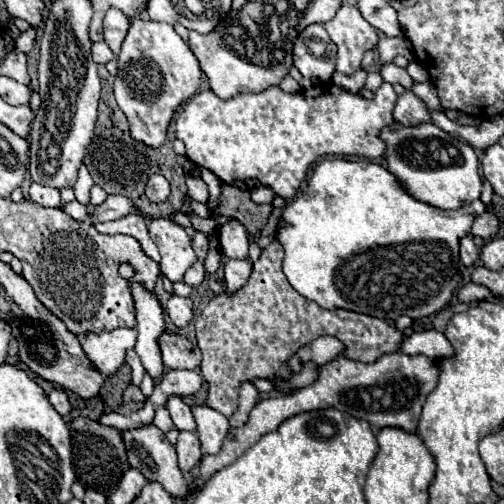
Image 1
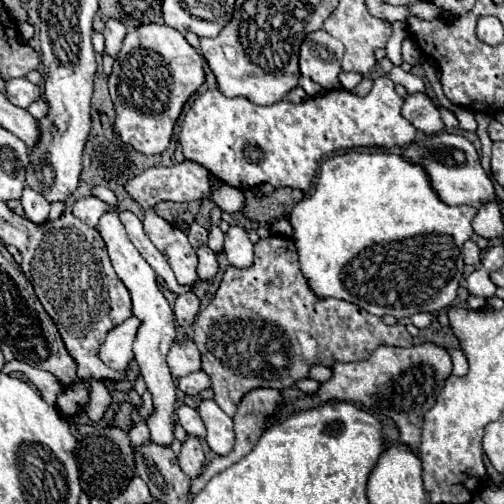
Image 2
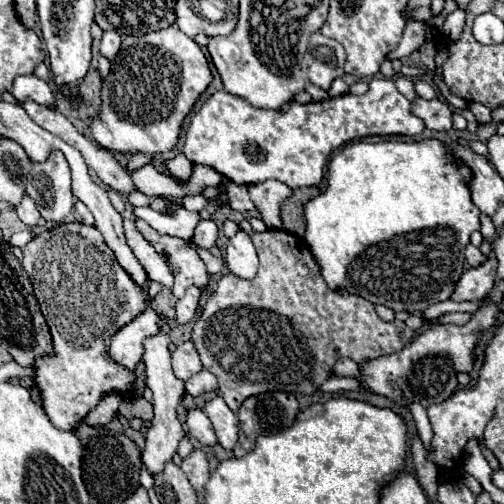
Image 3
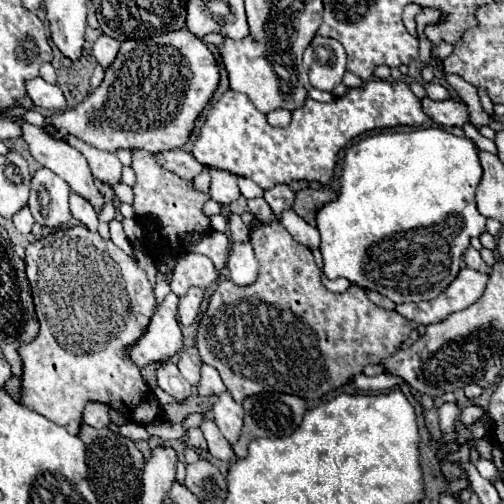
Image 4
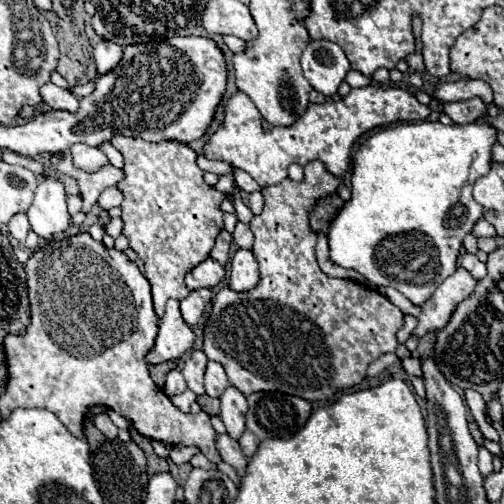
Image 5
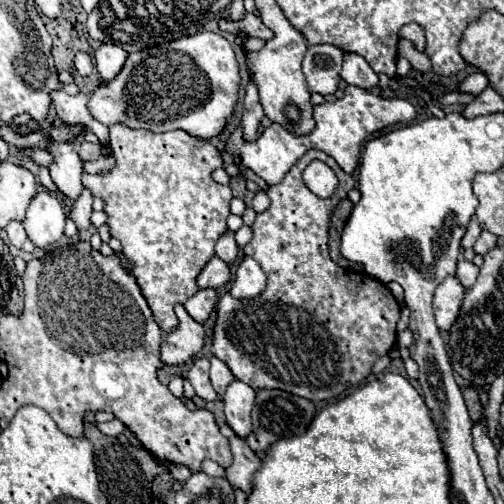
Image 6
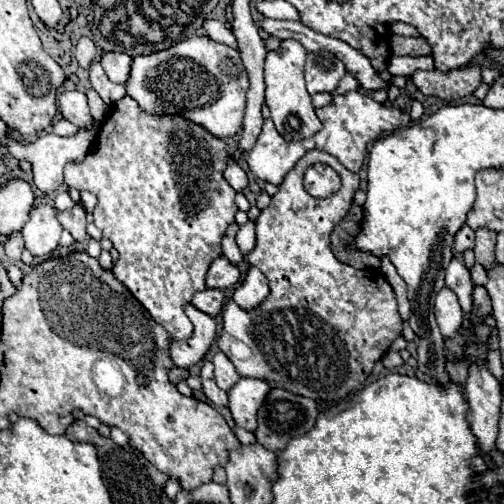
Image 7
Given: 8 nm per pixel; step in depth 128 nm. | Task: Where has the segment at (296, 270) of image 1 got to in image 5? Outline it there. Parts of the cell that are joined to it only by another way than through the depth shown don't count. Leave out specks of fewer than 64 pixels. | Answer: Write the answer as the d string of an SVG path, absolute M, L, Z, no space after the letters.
M440 122L398 124L368 136L354 156L350 178L352 198L330 222L330 260L342 268L360 272L378 288L396 288L412 304L428 300L428 296L456 272L462 238L472 232L474 224L482 218L482 208L472 198L472 186L490 170L490 148L494 142L496 130L484 122L464 126L444 126Z

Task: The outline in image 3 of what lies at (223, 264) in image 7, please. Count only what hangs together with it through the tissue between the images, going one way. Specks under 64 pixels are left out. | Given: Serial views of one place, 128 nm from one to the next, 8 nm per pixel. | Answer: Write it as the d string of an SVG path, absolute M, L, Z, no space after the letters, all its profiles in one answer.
M136 220L136 228L144 234L144 238L156 248L156 252L164 254L174 270L176 282L174 282L174 296L182 298L184 292L190 286L198 286L204 288L208 284L208 272L204 268L204 262L200 260L196 248L192 248L188 244L188 240L182 238L174 238L174 236L166 236L156 232L148 222L144 220Z

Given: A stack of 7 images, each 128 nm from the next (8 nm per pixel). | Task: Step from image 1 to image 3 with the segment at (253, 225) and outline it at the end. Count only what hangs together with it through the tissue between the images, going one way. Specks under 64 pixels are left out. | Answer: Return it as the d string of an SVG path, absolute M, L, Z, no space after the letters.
M310 186L310 188L296 188L292 192L292 196L282 202L280 218L282 218L282 224L284 224L286 232L292 232L294 236L302 236L304 234L304 216L300 212L300 208L312 196L318 196L318 188L314 188L314 186Z

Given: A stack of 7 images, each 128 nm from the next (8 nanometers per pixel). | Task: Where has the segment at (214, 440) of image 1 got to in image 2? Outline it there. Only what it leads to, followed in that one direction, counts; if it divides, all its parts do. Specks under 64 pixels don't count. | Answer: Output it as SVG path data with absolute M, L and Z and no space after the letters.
M202 400L198 414L202 416L202 422L206 426L206 442L210 450L218 456L228 454L234 448L232 418L226 416L214 400Z

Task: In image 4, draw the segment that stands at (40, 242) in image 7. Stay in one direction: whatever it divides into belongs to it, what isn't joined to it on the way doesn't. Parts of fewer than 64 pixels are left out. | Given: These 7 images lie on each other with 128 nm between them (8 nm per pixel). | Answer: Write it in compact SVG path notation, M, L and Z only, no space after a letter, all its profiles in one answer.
M40 168L32 176L28 208L32 210L32 216L38 224L56 228L70 220L68 196L70 186L52 170Z

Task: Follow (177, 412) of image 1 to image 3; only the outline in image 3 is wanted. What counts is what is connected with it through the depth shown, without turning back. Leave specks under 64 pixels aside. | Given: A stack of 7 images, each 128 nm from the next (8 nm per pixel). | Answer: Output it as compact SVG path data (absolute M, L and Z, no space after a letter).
M200 408L188 410L186 430L188 430L188 434L192 434L198 442L202 442L206 446L214 446L216 444L216 434L212 430L212 424L210 424L208 416Z

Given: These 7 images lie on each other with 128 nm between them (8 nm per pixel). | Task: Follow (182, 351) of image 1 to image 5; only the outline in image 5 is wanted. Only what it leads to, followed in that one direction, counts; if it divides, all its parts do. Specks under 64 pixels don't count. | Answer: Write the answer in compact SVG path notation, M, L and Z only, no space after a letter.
M194 350L194 352L190 354L190 358L188 358L188 360L184 362L184 366L182 366L182 374L184 374L184 378L186 378L188 388L190 388L194 394L198 394L198 396L204 394L204 384L202 384L202 380L204 380L206 362L208 362L206 354L204 354L202 350Z

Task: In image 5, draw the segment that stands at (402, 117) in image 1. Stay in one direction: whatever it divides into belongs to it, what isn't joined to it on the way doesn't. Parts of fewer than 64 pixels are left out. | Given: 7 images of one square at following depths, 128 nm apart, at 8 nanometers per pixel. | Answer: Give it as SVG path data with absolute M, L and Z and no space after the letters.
M470 98L470 100L460 100L460 102L450 102L442 106L442 112L452 118L454 124L472 124L478 122L486 106L482 104L480 98Z

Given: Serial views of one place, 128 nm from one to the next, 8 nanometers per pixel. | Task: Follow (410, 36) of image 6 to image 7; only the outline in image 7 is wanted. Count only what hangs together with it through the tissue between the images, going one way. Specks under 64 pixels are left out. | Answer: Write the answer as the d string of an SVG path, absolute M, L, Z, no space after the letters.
M396 22L396 24L390 24L390 30L394 34L400 34L400 36L412 36L412 38L420 38L420 32L412 26L412 24L404 24L404 22Z

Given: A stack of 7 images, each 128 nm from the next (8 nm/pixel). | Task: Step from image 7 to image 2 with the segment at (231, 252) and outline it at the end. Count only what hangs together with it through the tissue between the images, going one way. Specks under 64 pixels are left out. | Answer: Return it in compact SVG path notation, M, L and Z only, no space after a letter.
M200 246L196 252L198 252L198 260L200 260L198 268L196 268L198 280L210 280L210 278L214 278L216 270L218 270L216 254L208 246Z

